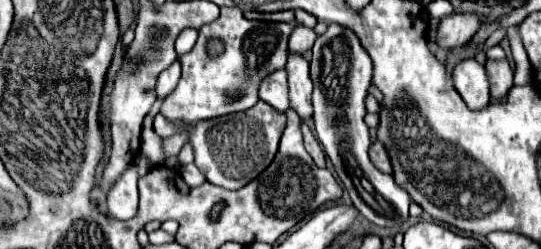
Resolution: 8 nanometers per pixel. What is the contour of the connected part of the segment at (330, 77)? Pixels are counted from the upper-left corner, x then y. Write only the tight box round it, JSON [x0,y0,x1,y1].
[310,24,410,228]

